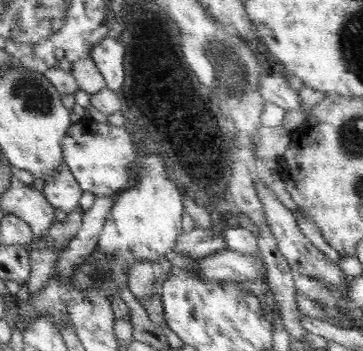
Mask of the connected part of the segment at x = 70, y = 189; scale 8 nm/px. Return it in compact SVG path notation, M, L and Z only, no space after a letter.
M66 162L59 167L58 177L55 177L55 181L45 182L43 187L46 198L57 209L62 209L68 214L79 207L83 188L71 173Z

